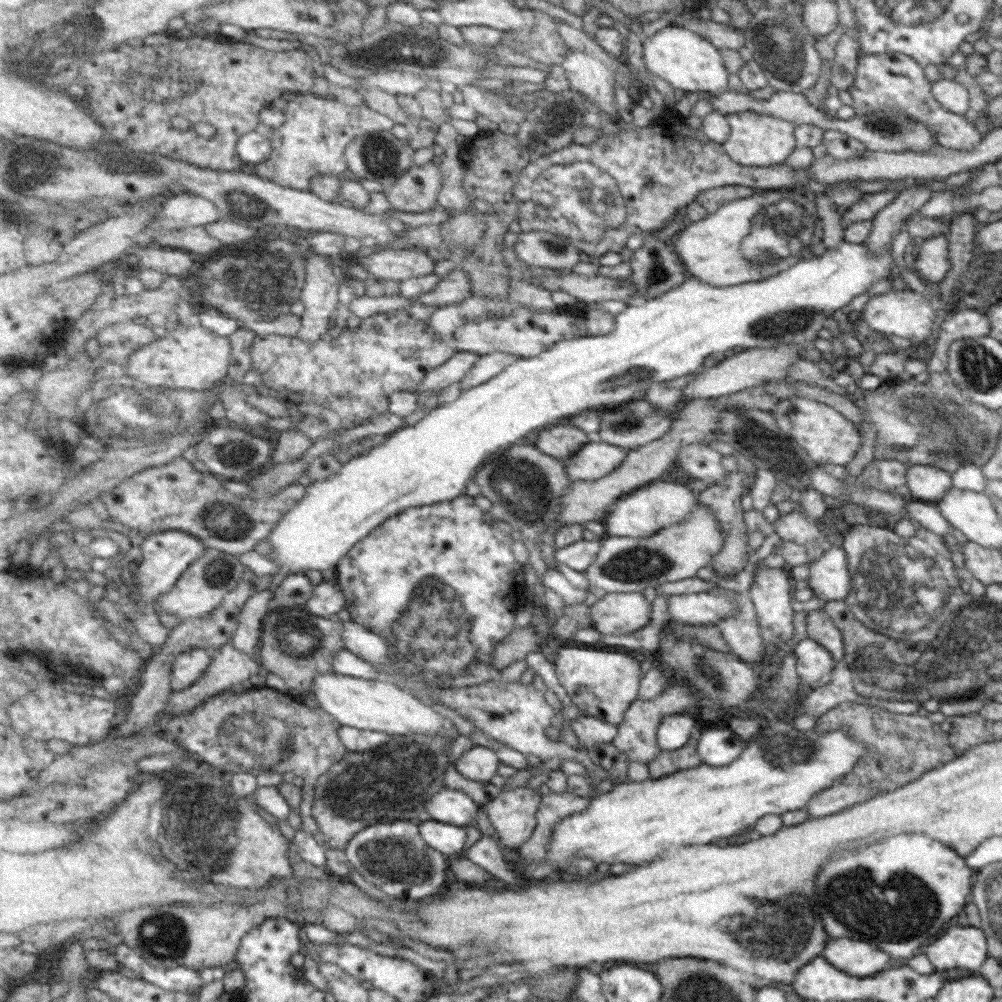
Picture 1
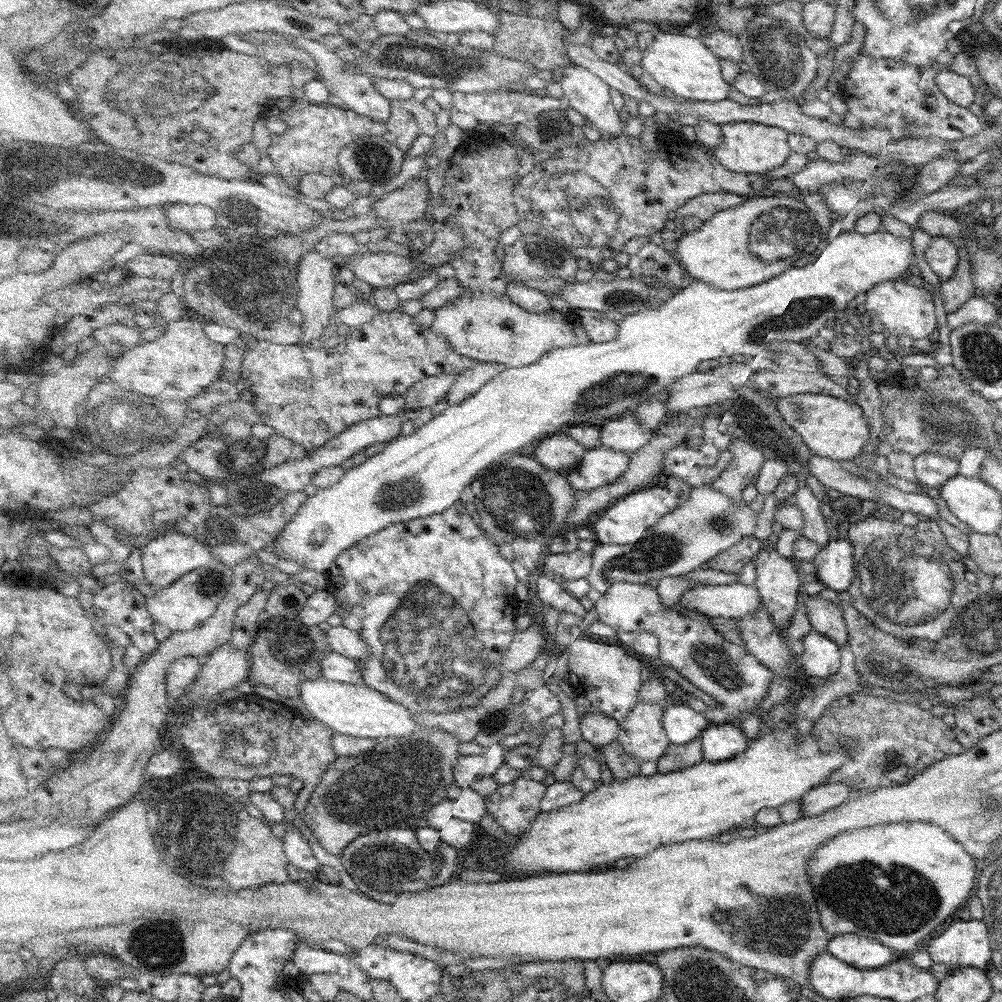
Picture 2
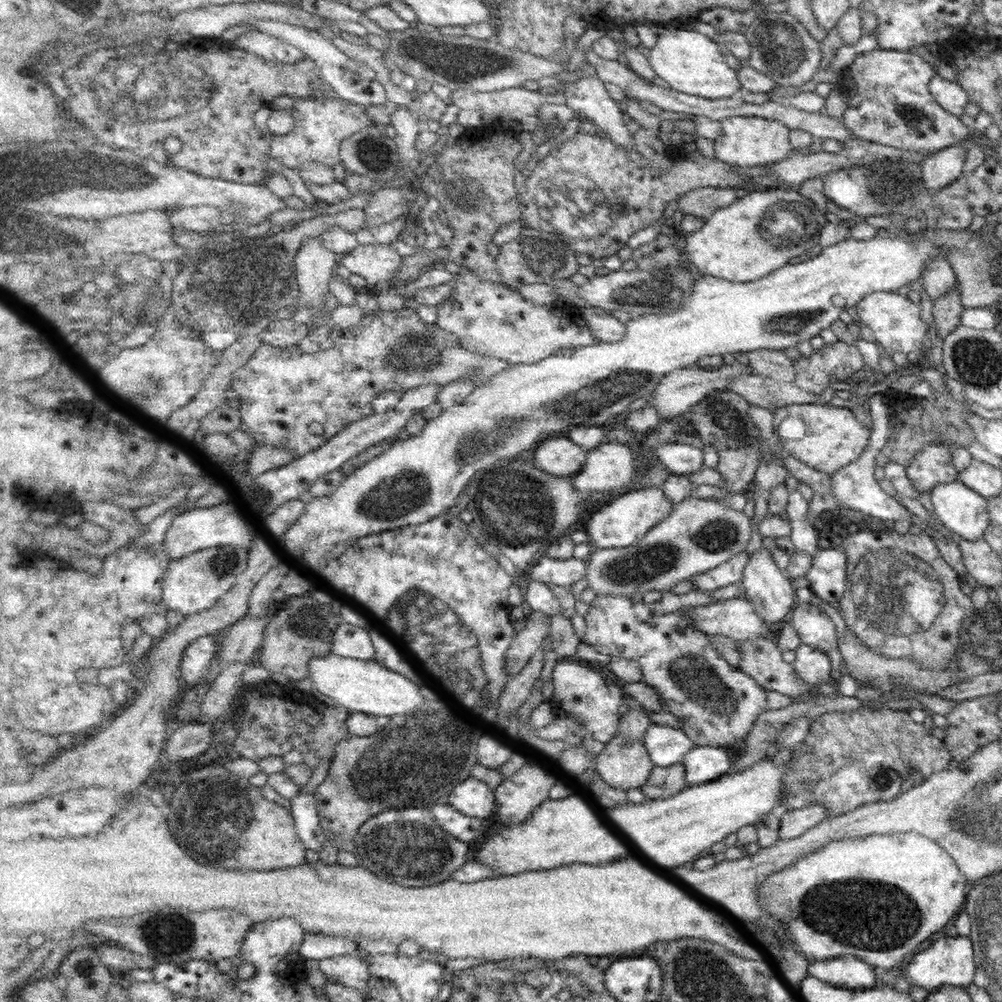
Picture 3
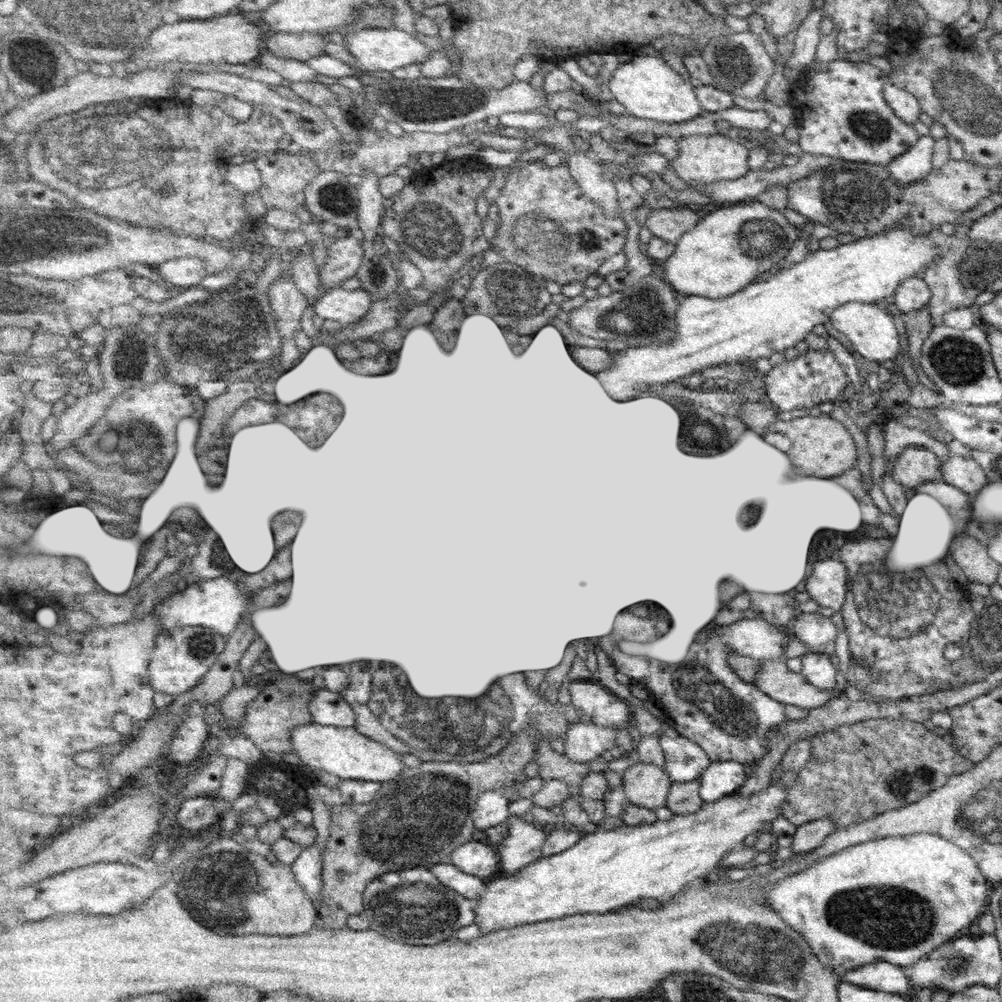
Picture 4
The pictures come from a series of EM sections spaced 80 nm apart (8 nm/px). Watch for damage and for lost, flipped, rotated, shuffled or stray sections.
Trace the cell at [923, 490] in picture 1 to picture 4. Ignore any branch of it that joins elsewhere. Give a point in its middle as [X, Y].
[914, 466]

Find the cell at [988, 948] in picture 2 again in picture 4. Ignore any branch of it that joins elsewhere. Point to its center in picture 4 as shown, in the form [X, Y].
[963, 962]

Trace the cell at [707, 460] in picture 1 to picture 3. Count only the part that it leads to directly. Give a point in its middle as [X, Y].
[684, 460]

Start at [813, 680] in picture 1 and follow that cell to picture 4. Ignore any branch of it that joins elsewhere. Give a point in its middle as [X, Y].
[818, 669]

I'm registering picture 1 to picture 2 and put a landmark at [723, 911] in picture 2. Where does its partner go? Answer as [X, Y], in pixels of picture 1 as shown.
[718, 918]

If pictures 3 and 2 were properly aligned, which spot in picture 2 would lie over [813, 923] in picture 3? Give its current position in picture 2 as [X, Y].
[828, 905]

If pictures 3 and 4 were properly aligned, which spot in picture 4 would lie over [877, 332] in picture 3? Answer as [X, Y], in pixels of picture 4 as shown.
[853, 342]

